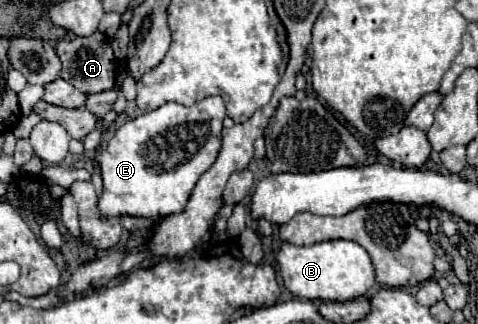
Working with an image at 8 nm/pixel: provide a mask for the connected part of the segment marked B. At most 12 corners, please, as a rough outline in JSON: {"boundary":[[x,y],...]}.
{"boundary":[[352,240],[284,242],[284,286],[306,300],[346,302],[376,284]]}

